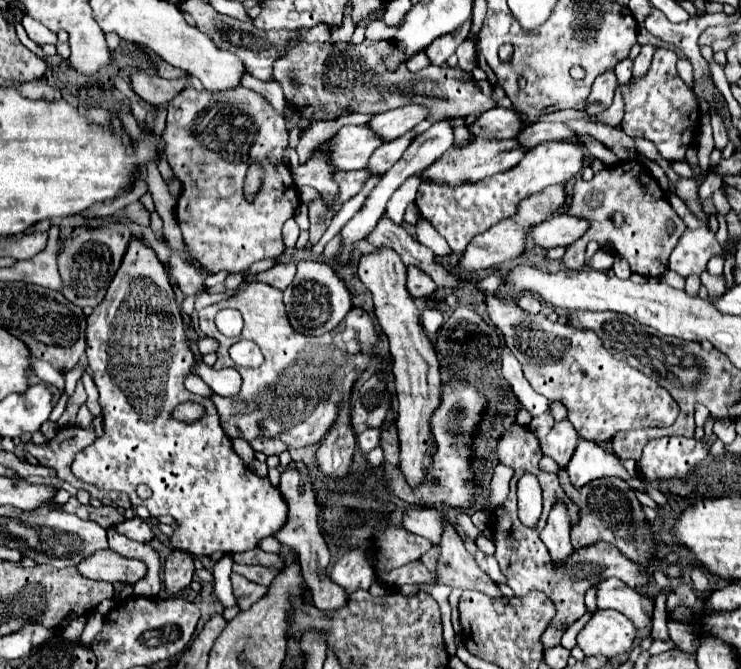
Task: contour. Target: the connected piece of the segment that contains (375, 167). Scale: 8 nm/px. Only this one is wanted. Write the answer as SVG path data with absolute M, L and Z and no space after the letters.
M404 134L392 142L382 144L372 156L370 162L366 164L366 170L370 170L370 174L384 174L386 170L390 170L390 166L404 154L404 150L408 148L408 144L412 142L412 134Z

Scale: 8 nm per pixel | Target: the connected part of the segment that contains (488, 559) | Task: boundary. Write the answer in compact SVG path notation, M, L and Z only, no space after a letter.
M478 551L475 555L478 566L496 583L506 583L506 577L499 569L498 562L492 555L486 555L482 551Z

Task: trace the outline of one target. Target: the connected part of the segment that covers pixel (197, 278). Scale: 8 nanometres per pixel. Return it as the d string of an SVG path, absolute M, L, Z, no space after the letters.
M176 252L170 254L168 268L170 268L170 276L175 278L178 288L186 296L196 298L196 310L202 310L204 306L211 305L212 302L226 300L246 289L245 285L241 285L236 289L226 289L223 294L208 294L204 291L204 277L202 274Z

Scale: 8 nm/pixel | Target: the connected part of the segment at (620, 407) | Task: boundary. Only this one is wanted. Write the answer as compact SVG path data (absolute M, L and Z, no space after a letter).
M486 294L486 304L492 322L502 330L506 338L506 346L522 364L526 380L532 384L532 388L538 394L546 396L548 400L560 400L566 406L568 418L580 436L602 442L602 440L610 440L616 432L622 430L648 428L648 426L672 426L674 418L678 418L678 404L674 402L674 398L670 398L670 394L658 382L650 380L640 370L632 368L622 360L616 360L604 348L602 340L594 332L576 330L568 324L548 322L544 314L532 316L524 312L514 300L500 300L494 294Z

